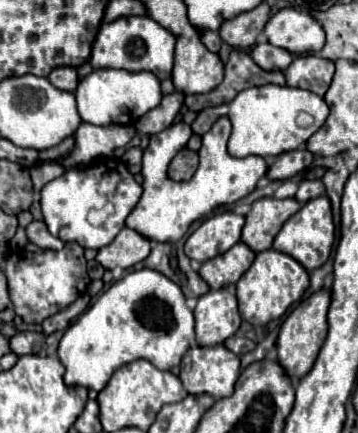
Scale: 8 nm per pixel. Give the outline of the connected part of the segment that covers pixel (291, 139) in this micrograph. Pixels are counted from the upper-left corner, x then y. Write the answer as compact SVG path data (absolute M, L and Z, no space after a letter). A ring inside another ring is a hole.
M263 85L263 87L251 87L251 89L243 89L233 101L229 103L221 103L217 107L207 107L203 111L199 111L197 119L191 123L193 133L203 135L211 129L211 125L219 119L219 117L229 117L233 131L227 143L227 151L233 157L247 157L247 155L259 155L263 159L269 157L277 157L281 153L299 149L305 145L305 141L325 123L329 115L329 107L323 101L323 97L305 91L305 89L295 89L295 87L279 87L279 85ZM301 111L307 111L313 115L313 125L307 129L299 129L295 125L295 119Z

